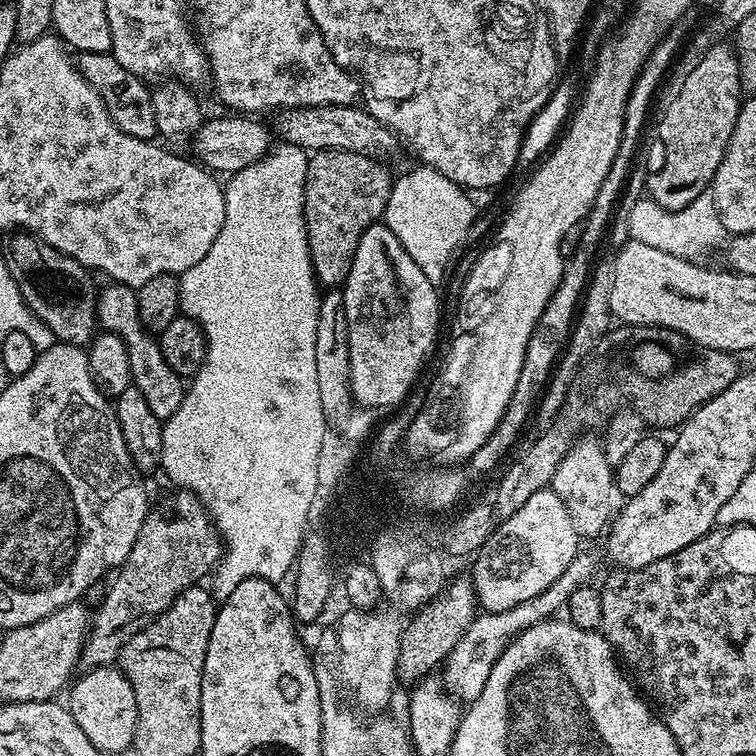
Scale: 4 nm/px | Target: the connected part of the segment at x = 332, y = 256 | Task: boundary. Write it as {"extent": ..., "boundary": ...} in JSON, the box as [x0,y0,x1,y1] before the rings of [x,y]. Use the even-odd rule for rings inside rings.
{"extent":[303,150,394,289],"boundary":[[[328,150],[309,155],[303,190],[304,225],[316,283],[325,289],[343,285],[362,234],[383,217],[394,178],[382,164],[375,157],[352,151]]]}

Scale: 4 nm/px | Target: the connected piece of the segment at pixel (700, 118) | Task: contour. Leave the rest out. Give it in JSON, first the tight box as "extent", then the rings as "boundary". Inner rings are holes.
{"extent":[647,42,742,212],"boundary":[[[724,42],[713,43],[708,53],[690,70],[674,102],[664,109],[660,140],[664,143],[664,165],[648,180],[647,195],[668,212],[681,211],[702,193],[709,191],[714,174],[726,154],[730,134],[742,103],[740,57]]]}

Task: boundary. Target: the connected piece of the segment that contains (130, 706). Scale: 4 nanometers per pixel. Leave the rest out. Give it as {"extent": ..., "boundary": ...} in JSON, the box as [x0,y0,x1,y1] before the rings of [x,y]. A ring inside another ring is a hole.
{"extent":[66,666,138,754],"boundary":[[[116,666],[93,668],[83,673],[80,681],[77,679],[67,693],[66,707],[72,713],[74,722],[82,726],[82,734],[98,746],[105,754],[124,752],[133,747],[138,726],[138,702],[134,694],[134,686],[125,678],[123,672]]]}

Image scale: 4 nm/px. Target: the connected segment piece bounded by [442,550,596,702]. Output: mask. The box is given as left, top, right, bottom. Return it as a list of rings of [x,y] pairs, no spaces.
[[[587,550],[577,552],[574,562],[562,570],[560,577],[550,585],[542,594],[534,594],[534,598],[526,598],[526,602],[518,602],[510,610],[501,612],[481,611],[472,620],[472,625],[458,638],[458,646],[450,650],[447,660],[442,665],[442,679],[449,692],[461,702],[471,702],[482,694],[482,689],[486,687],[486,678],[490,678],[490,670],[494,670],[494,662],[508,648],[509,642],[516,637],[519,632],[530,626],[538,626],[543,620],[551,620],[557,615],[556,612],[567,605],[570,594],[574,590],[585,587],[592,576],[592,571],[596,568],[596,556]]]

